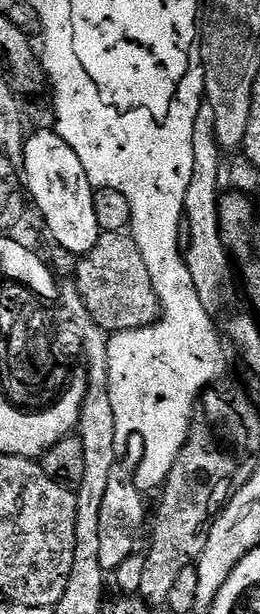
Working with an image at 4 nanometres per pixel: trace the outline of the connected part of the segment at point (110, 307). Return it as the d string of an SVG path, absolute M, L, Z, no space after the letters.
M105 231L89 252L79 256L74 274L76 291L91 322L105 333L150 327L160 317L160 298L154 293L150 269L142 261L135 238L119 231Z

